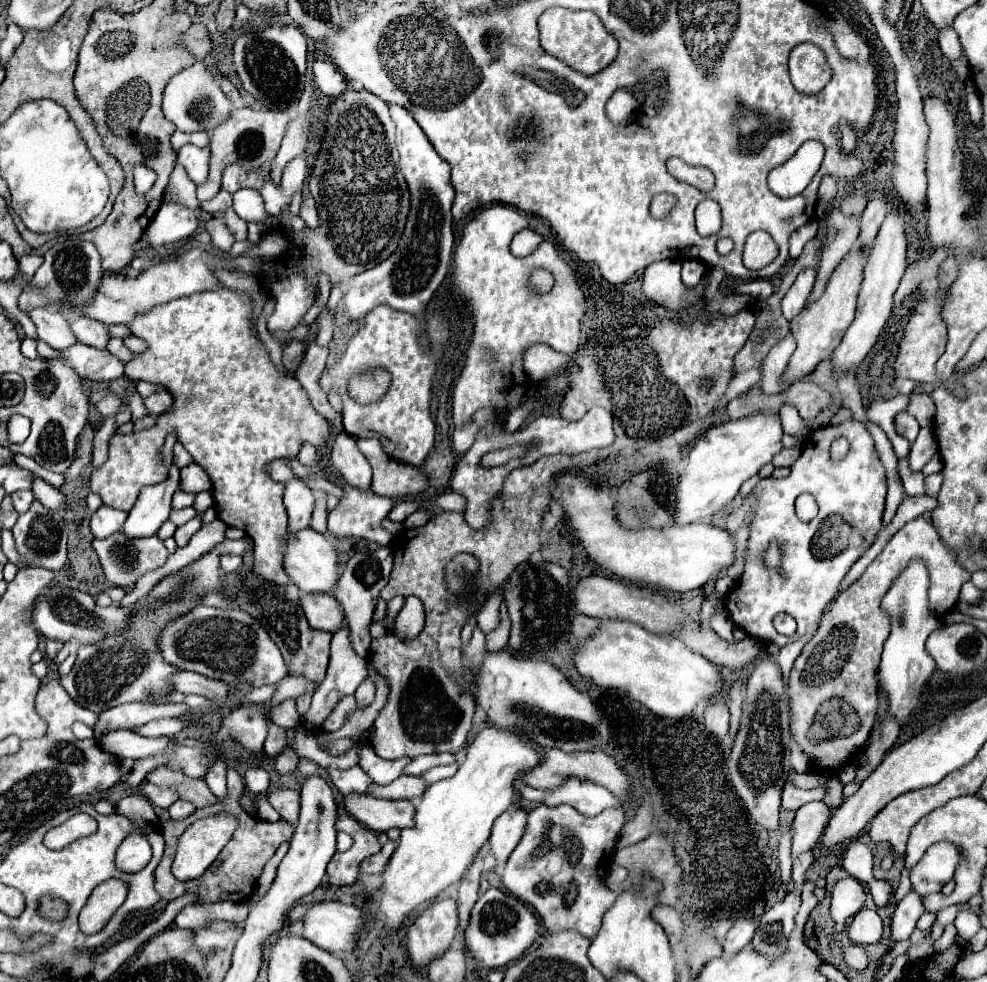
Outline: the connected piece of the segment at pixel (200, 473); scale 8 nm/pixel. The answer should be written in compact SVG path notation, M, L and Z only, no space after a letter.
M191 463L191 465L181 469L179 489L185 493L191 493L191 495L197 495L197 493L211 489L211 479L207 477L207 473L197 463Z

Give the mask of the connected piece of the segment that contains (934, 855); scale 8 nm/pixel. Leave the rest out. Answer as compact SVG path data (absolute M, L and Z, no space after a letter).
M949 841L935 843L927 849L923 859L911 869L911 885L919 895L941 891L955 875L955 869L961 861L957 845Z

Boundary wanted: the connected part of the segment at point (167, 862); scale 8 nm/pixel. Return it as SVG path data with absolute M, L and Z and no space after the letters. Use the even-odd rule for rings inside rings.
M227 769L227 797L225 799L221 799L215 805L209 805L205 809L197 809L193 815L189 815L183 821L160 820L161 832L165 840L165 849L161 863L155 869L155 889L161 895L161 899L175 899L175 897L179 897L183 893L197 893L199 899L201 899L201 903L227 901L227 899L249 899L251 897L253 885L261 877L265 863L275 855L277 847L283 841L291 839L295 827L291 823L283 821L283 819L275 821L275 823L269 823L269 821L255 819L255 817L247 815L245 809L239 803L243 791L245 791L243 777L235 769ZM219 811L229 811L229 813L233 813L239 819L239 827L237 827L235 835L231 837L231 843L219 853L219 857L213 861L211 869L207 869L207 873L203 873L199 879L191 879L191 881L179 881L179 879L175 879L173 873L171 873L171 865L175 857L178 838L191 823L204 818L205 815L219 813Z

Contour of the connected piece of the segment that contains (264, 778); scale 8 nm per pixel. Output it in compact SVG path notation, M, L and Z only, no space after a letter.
M255 767L255 769L249 769L245 773L245 785L251 793L259 795L259 793L265 793L267 787L269 787L269 775L265 769L261 767Z

